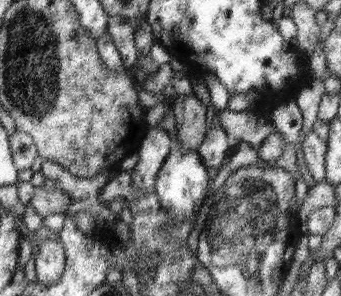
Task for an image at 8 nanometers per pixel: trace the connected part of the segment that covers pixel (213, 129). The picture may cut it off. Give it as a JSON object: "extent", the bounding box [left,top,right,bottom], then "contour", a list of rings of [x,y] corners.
{"extent":[197,125,234,169],"contour":[[[209,125],[206,131],[206,139],[197,150],[207,167],[221,169],[221,164],[227,158],[233,143],[234,141],[229,139],[229,135],[227,135],[227,131],[223,127],[220,127],[220,125]]]}

